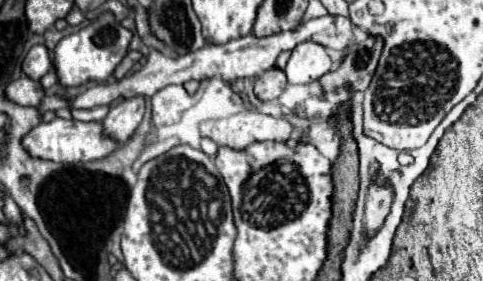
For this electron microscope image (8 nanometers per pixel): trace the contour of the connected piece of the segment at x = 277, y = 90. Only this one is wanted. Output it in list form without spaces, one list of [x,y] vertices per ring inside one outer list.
[[[272,68],[272,70],[268,70],[268,72],[264,72],[262,76],[256,78],[254,94],[256,94],[258,100],[272,100],[272,98],[282,94],[286,84],[288,84],[288,80],[286,80],[284,70]]]

